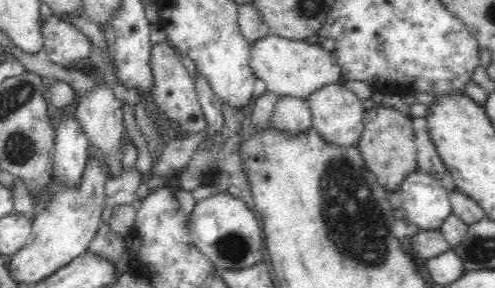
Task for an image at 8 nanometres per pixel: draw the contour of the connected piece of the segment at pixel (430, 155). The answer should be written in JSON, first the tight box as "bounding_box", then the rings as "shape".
{"bounding_box":[411,116,457,192],"shape":[[[411,116],[413,134],[415,135],[415,146],[417,147],[417,168],[437,178],[446,192],[457,191],[451,173],[446,164],[442,161],[436,145],[432,141],[432,136],[428,132],[428,120],[422,117]]]}

